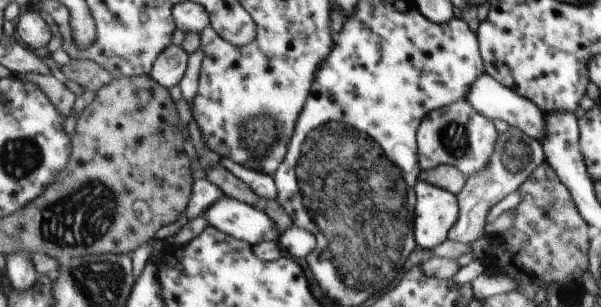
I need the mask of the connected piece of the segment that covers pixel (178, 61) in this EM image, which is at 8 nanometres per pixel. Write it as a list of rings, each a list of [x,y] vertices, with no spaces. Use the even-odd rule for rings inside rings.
[[[170,44],[162,49],[153,62],[149,75],[154,82],[169,89],[182,78],[187,67],[187,52],[180,46]]]

